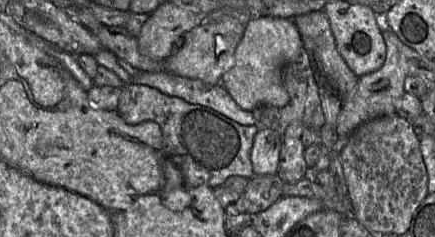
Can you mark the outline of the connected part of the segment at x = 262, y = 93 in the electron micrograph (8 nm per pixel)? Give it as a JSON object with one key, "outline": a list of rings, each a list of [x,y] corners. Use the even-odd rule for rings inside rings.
{"outline":[[[274,16],[253,17],[245,26],[232,60],[221,76],[220,84],[244,110],[252,111],[258,105],[283,107],[290,97],[283,86],[281,70],[286,63],[298,59],[302,48],[300,34],[291,19]]]}

